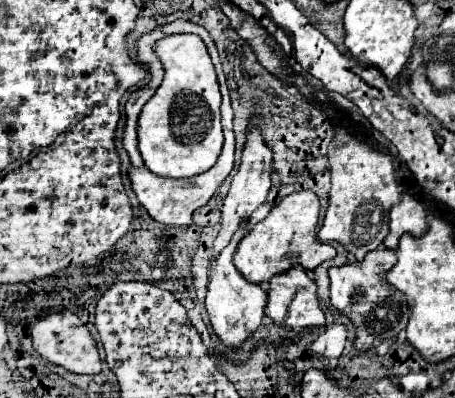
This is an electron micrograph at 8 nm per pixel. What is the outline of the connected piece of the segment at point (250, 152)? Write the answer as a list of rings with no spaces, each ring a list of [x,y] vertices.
[[[252,125],[250,131],[248,131],[244,153],[242,153],[242,165],[240,165],[238,173],[234,175],[232,185],[230,185],[230,193],[224,199],[224,205],[222,205],[222,229],[220,229],[218,237],[214,239],[214,247],[212,247],[212,257],[214,259],[230,243],[230,239],[238,231],[240,223],[248,221],[250,215],[266,201],[266,195],[268,195],[268,191],[272,187],[270,175],[272,175],[272,151],[266,147],[260,129],[256,125]]]

